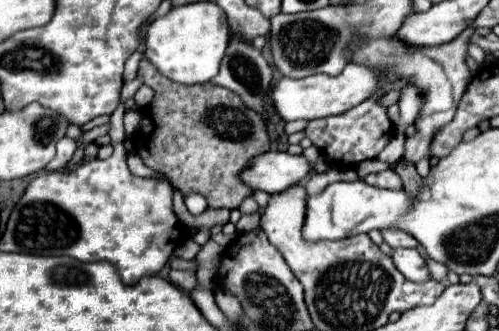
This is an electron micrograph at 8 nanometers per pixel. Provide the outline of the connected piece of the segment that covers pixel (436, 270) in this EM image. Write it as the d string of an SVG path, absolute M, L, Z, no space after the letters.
M418 245L418 251L420 251L420 253L422 253L422 257L426 259L426 265L428 265L430 277L432 277L432 279L436 279L436 281L444 281L444 279L446 279L446 275L448 275L448 267L440 265L438 261L432 261L432 259L426 255L426 251L424 251L424 247L422 247L422 245Z

